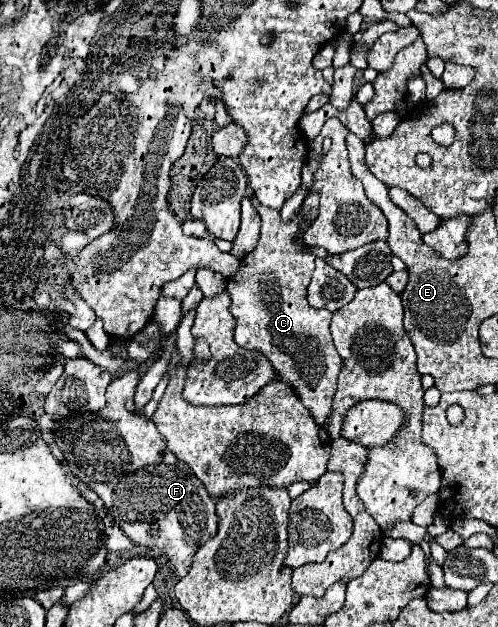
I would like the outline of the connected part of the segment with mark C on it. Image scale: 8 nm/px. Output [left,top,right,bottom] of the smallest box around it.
[227,197,341,429]

